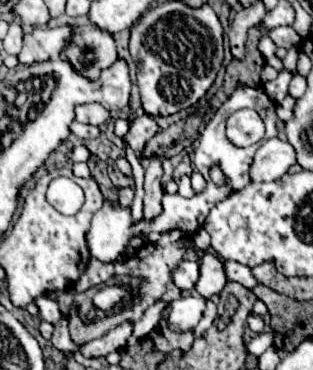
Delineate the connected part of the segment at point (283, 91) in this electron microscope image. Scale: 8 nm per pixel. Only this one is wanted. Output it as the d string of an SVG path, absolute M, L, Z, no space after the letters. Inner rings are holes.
M284 69L284 71L278 75L276 81L272 81L272 83L264 83L264 91L268 93L268 97L270 97L272 101L280 103L280 101L288 95L288 83L290 83L290 79L292 79L290 71Z

